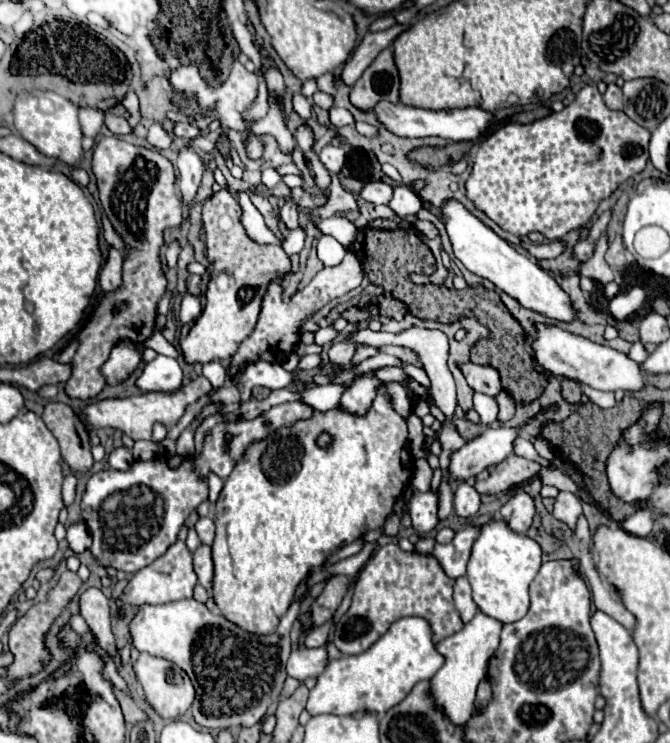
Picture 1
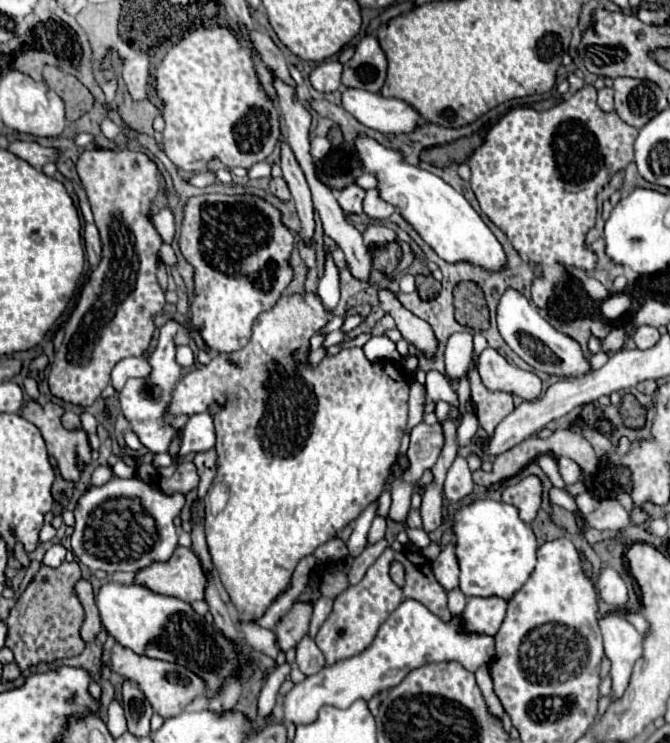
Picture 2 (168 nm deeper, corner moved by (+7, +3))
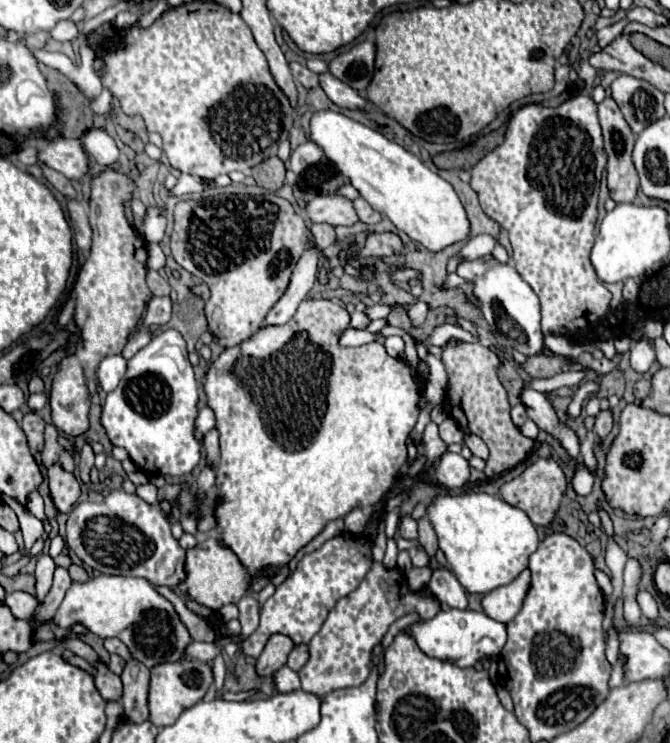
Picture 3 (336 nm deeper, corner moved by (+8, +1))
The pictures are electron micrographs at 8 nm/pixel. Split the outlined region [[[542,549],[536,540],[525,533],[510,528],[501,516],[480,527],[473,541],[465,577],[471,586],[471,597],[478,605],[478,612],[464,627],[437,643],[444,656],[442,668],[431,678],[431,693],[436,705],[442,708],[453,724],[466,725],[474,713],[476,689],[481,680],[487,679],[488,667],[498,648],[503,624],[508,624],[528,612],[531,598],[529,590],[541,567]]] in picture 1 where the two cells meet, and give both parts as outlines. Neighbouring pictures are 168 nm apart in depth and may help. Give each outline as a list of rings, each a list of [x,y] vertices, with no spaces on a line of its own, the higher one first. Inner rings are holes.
[[[493,516],[492,520],[481,526],[480,533],[473,541],[465,575],[478,609],[503,624],[520,620],[531,604],[530,585],[540,571],[542,553],[536,540],[510,528],[501,516]]]
[[[478,609],[475,616],[464,627],[437,643],[444,656],[442,668],[431,678],[431,693],[436,705],[442,708],[453,724],[466,725],[474,713],[476,689],[481,680],[487,679],[488,667],[493,653],[498,648],[503,623]]]

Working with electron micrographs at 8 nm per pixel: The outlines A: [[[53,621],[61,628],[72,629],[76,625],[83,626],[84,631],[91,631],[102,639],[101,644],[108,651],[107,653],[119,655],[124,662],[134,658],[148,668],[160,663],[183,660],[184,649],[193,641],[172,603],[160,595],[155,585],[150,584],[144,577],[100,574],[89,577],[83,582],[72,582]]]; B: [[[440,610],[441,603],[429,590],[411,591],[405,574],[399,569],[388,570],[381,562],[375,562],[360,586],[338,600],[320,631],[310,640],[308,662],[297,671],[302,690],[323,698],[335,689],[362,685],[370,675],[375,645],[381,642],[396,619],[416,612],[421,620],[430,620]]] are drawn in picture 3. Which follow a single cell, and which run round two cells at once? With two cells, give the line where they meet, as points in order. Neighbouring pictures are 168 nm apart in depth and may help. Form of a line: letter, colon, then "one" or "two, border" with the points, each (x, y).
A: two, border (102, 641), (106, 637), (116, 637), (127, 648), (132, 657)
B: one

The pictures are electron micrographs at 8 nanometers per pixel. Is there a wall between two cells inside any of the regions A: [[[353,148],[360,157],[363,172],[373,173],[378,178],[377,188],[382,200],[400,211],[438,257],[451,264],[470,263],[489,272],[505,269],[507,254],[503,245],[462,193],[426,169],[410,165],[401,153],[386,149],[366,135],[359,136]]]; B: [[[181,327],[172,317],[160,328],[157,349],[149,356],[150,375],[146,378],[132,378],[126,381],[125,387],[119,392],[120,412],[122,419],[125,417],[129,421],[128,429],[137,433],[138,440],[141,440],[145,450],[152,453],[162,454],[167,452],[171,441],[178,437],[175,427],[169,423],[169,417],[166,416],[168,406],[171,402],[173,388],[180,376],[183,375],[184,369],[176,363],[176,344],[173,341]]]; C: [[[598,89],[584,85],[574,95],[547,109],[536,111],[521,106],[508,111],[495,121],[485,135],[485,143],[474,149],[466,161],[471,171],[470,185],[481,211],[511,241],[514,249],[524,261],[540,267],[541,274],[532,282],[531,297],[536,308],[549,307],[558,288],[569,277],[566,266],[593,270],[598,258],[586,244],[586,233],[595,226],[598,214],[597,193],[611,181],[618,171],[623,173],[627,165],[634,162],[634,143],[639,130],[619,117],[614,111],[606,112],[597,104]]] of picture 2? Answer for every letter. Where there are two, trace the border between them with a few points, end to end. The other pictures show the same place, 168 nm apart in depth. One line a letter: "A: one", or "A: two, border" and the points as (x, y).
A: one
B: one
C: one

